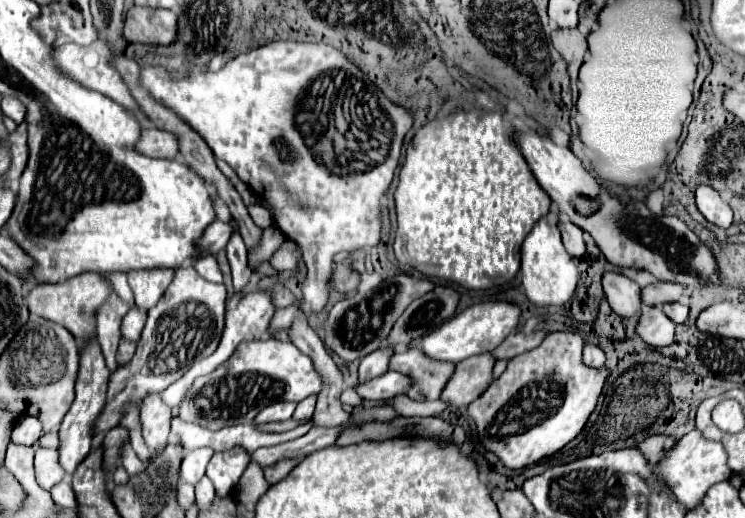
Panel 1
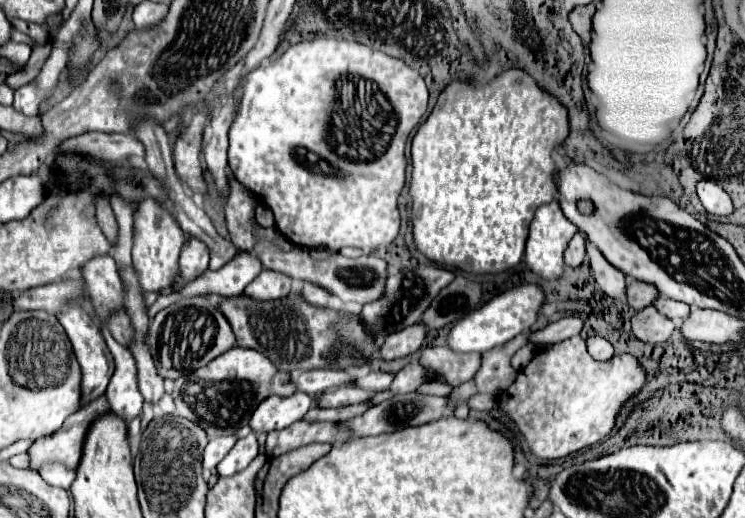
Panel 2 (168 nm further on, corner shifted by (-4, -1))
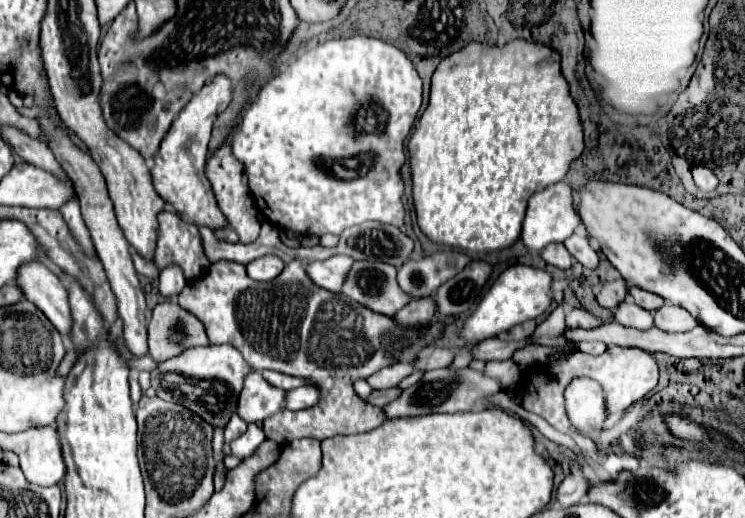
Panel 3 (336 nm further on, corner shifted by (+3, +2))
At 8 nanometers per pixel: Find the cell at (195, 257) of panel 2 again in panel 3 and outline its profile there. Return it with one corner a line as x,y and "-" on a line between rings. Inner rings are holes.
170,265
160,273
160,285
158,285
160,295
174,297
184,289
184,285
186,285
186,279
178,265

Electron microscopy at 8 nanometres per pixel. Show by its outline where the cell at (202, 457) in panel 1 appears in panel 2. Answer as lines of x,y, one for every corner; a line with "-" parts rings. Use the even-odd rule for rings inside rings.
221,436
221,438
209,440
209,444
205,446
205,452
203,452
203,470
213,470
217,466
217,462
233,448
235,442
237,442
235,436

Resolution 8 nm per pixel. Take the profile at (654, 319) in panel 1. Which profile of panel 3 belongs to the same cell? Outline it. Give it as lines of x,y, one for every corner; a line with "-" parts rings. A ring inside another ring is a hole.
624,299
624,303
620,303
620,307
616,307
614,319
624,327
634,327
634,329
650,329
654,323
652,313
638,307
630,299

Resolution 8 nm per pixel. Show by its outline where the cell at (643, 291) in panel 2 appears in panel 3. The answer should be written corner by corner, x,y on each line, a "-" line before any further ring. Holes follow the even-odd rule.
624,279
604,283
602,289
596,293
596,301
610,311
614,311
618,307
618,303
624,301
626,297
628,297
628,285

